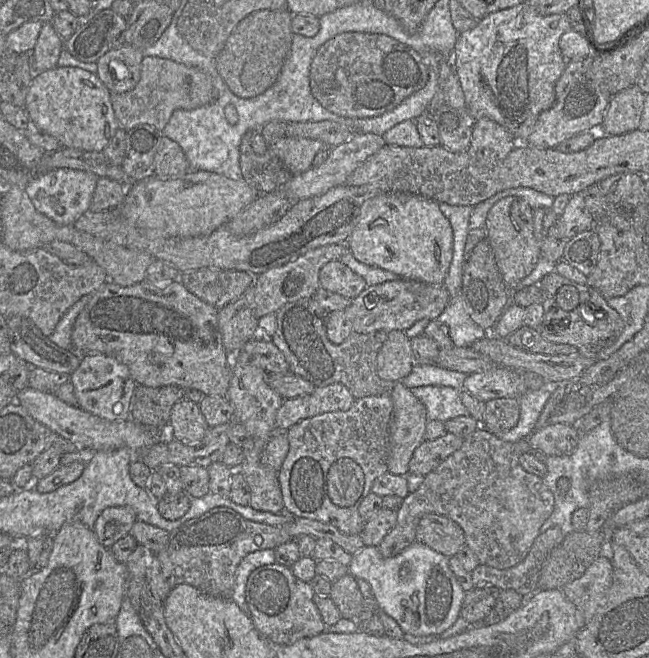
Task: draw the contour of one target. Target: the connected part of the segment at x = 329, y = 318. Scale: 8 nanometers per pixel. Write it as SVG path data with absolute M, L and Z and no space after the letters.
M398 278L382 284L367 286L350 305L342 310L326 312L324 325L327 337L335 344L345 341L353 333L372 333L393 330L405 331L423 318L436 320L444 311L450 296L444 283L431 284L417 280Z

